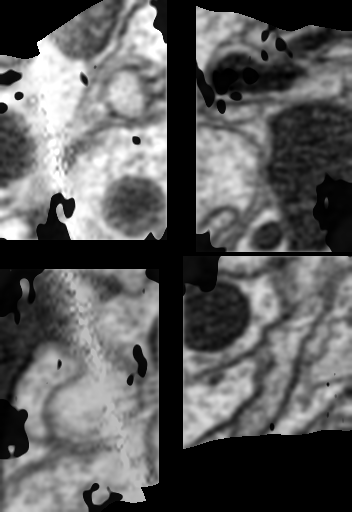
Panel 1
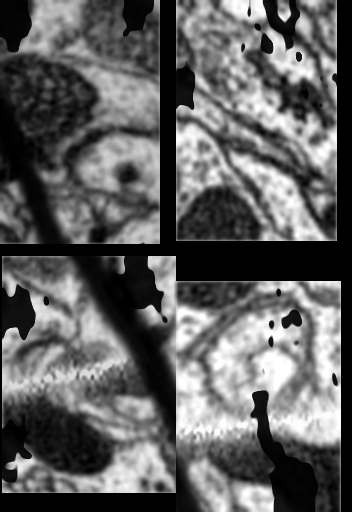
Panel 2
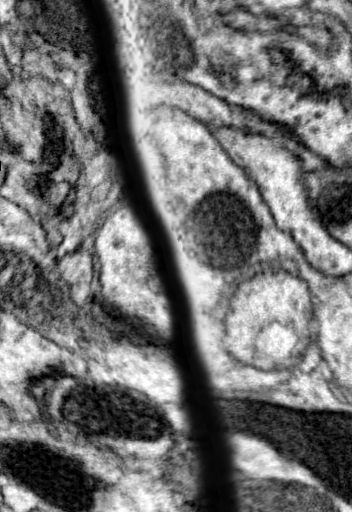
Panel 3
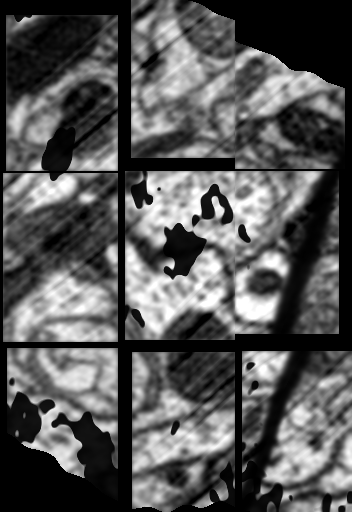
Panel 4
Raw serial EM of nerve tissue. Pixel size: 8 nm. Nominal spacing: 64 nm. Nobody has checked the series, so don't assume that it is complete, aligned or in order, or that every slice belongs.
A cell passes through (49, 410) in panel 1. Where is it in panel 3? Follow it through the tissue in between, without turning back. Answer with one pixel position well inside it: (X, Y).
(274, 297)

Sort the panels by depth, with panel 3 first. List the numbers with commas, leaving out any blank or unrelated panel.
3, 2, 4, 1

